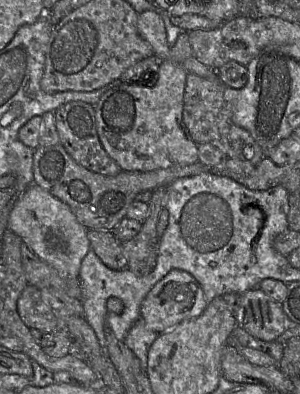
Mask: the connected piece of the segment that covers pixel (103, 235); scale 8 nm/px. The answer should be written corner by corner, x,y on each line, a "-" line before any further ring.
88,229
88,239
91,250
93,250
100,260
112,270
124,270
128,268
121,242
117,240
110,231

